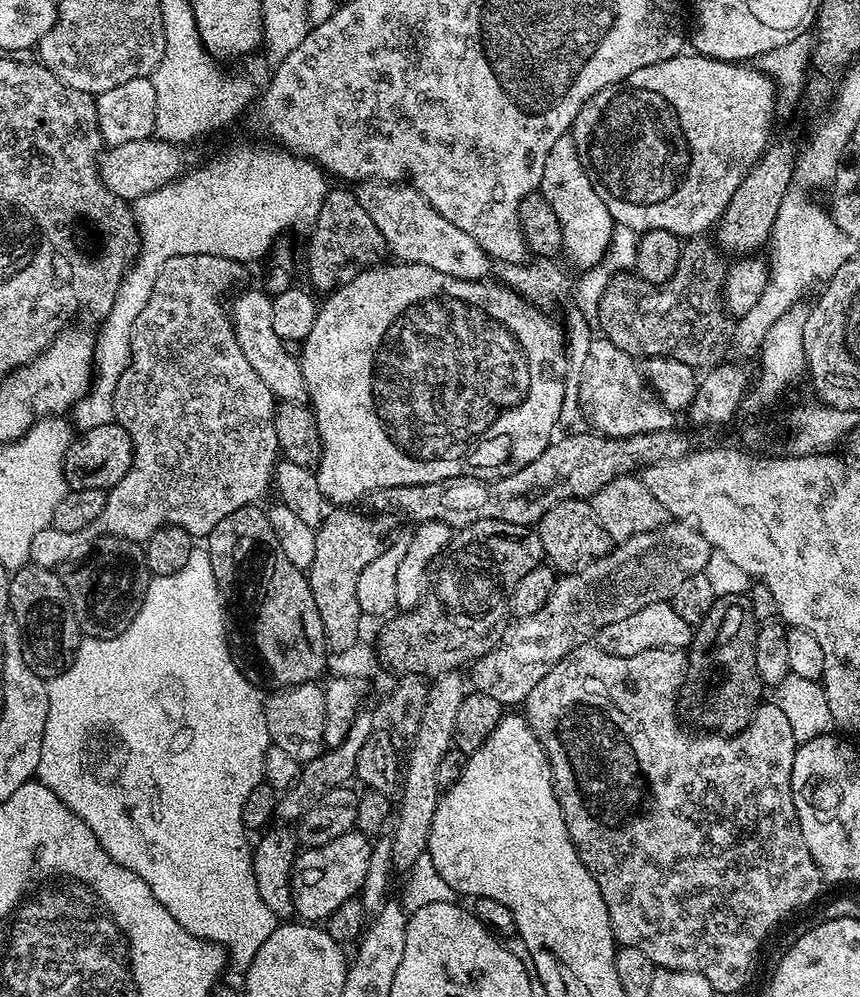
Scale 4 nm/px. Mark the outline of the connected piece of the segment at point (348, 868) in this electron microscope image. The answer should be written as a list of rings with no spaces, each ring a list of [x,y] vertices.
[[[355,830],[326,842],[326,846],[304,848],[297,855],[292,871],[292,902],[294,912],[304,922],[324,922],[342,902],[353,899],[359,893],[366,878],[366,866],[370,866],[373,841]]]

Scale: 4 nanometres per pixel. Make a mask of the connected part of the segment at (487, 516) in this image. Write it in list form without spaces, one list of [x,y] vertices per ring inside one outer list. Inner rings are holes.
[[[675,427],[650,434],[633,436],[605,436],[595,431],[576,432],[573,436],[553,439],[538,458],[534,458],[522,470],[497,480],[479,480],[473,476],[446,478],[442,482],[430,482],[405,488],[385,488],[384,504],[392,512],[401,512],[416,524],[440,520],[453,530],[470,528],[474,522],[505,520],[511,524],[534,526],[554,506],[563,500],[591,498],[614,478],[627,476],[650,464],[663,460],[677,460],[688,455],[690,445]]]

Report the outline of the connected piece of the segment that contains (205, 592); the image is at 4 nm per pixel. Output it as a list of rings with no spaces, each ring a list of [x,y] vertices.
[[[194,550],[190,554],[188,561],[186,561],[186,566],[182,566],[182,570],[178,570],[178,574],[149,579],[148,589],[144,595],[142,606],[138,610],[134,622],[130,622],[130,626],[122,635],[115,636],[109,640],[99,640],[93,636],[81,639],[76,651],[76,657],[72,660],[72,665],[60,676],[47,681],[50,710],[46,714],[46,734],[42,734],[42,758],[38,758],[36,776],[39,783],[45,784],[75,816],[82,818],[82,822],[86,822],[86,826],[90,826],[94,838],[98,838],[98,842],[104,847],[106,854],[110,854],[110,858],[114,858],[114,862],[118,862],[126,870],[130,870],[132,875],[137,876],[140,882],[147,886],[148,892],[154,894],[154,898],[158,902],[162,902],[162,906],[166,906],[166,910],[170,910],[170,914],[174,914],[174,922],[178,922],[178,926],[182,926],[182,930],[188,931],[189,934],[198,940],[208,940],[212,944],[223,946],[230,957],[231,967],[233,964],[238,970],[237,973],[243,974],[248,971],[250,962],[254,962],[254,954],[258,954],[262,942],[266,942],[266,938],[270,938],[270,934],[274,934],[274,930],[278,927],[278,917],[270,910],[270,906],[266,906],[266,902],[262,902],[262,898],[258,894],[258,886],[254,882],[254,874],[252,873],[250,840],[248,844],[247,838],[244,837],[246,829],[242,822],[242,805],[245,804],[246,797],[250,794],[250,790],[254,790],[254,786],[258,786],[264,780],[264,756],[268,752],[270,741],[268,738],[268,727],[266,726],[266,714],[264,713],[265,697],[263,695],[260,696],[259,690],[236,669],[236,664],[232,661],[232,652],[228,649],[228,636],[224,633],[224,608],[226,612],[226,604],[220,595],[220,587],[216,585],[208,553],[204,550]]]

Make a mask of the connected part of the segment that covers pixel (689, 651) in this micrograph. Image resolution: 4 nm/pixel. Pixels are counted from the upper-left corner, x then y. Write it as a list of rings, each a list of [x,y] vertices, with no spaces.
[[[747,595],[717,596],[710,606],[710,614],[695,629],[691,644],[686,649],[686,671],[682,689],[682,708],[688,711],[692,720],[697,720],[704,730],[719,730],[724,734],[744,731],[752,721],[752,715],[762,703],[762,683],[755,665],[755,640],[758,622],[752,613]]]

